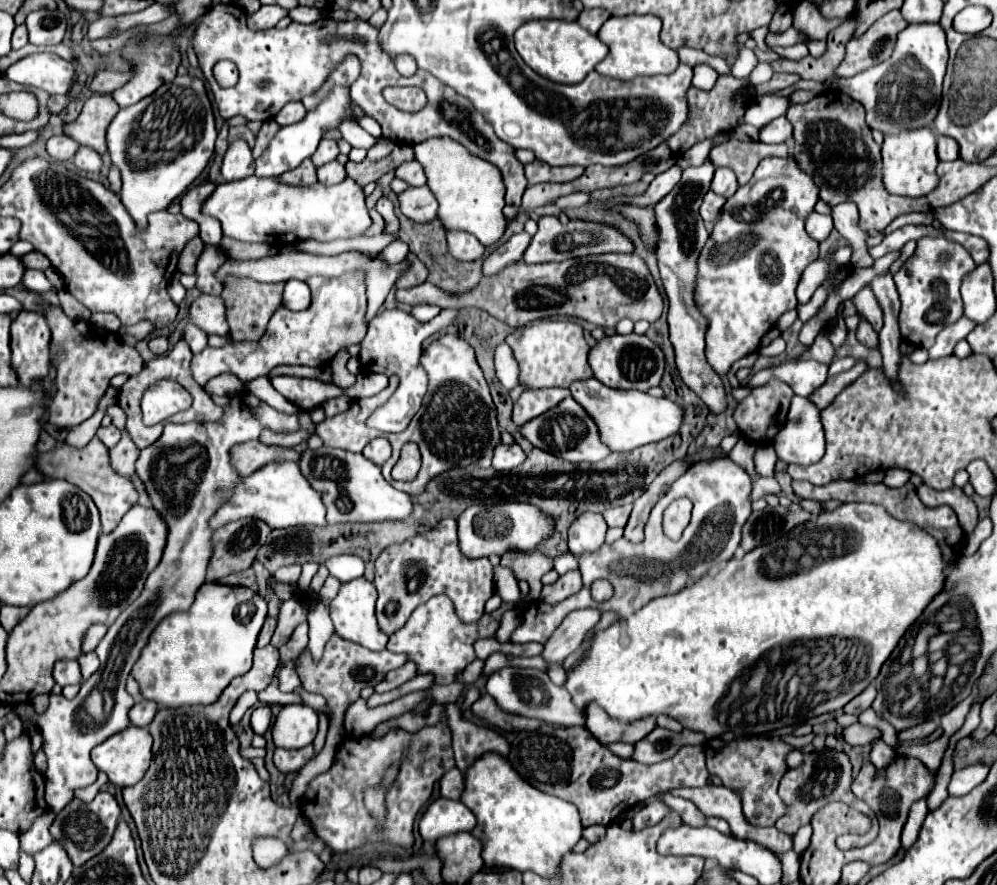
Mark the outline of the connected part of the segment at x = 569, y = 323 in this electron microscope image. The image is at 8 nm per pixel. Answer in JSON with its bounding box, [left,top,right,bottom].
[504,319,592,389]

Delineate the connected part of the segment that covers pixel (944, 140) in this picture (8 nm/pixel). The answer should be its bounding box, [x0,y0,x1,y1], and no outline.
[938,137,958,161]

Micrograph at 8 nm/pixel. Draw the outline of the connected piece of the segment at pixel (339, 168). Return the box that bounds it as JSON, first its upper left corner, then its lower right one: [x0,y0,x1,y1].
[318,161,346,185]

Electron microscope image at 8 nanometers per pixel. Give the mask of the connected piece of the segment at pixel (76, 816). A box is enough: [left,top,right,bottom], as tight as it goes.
[50,791,120,867]

